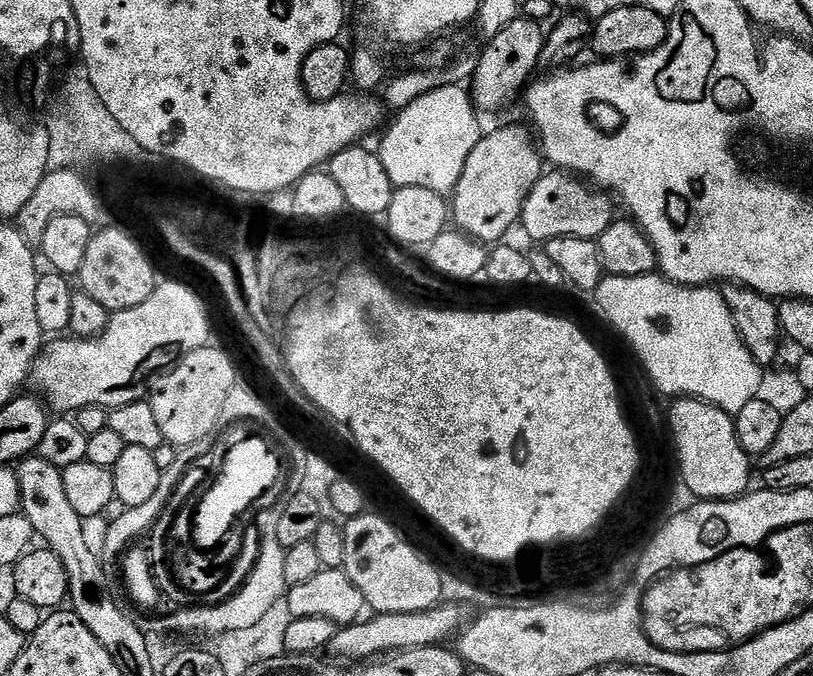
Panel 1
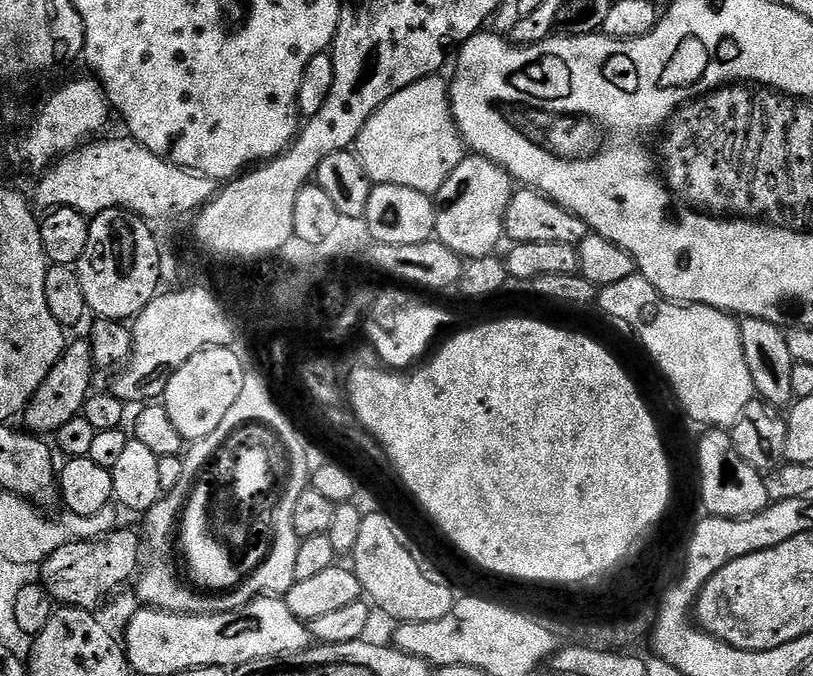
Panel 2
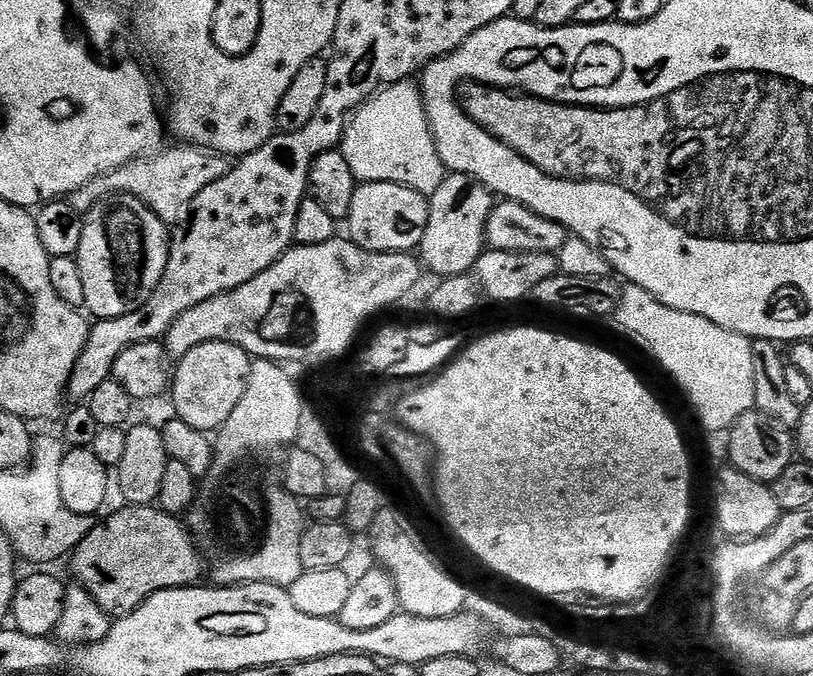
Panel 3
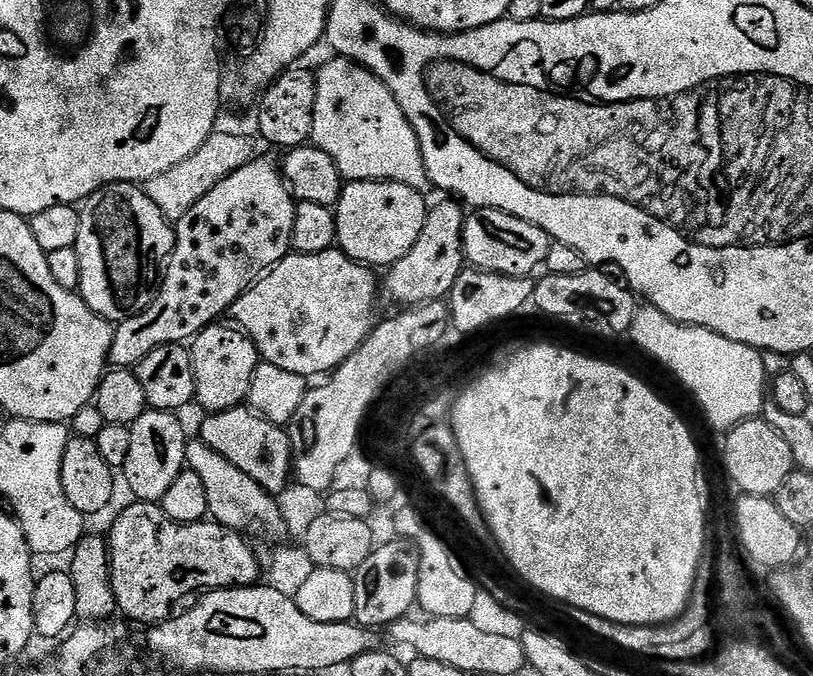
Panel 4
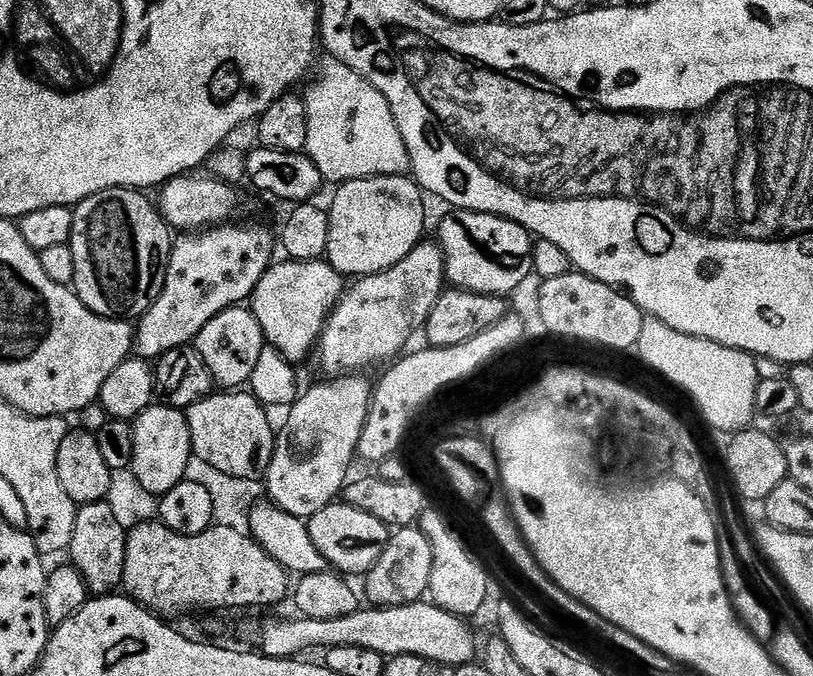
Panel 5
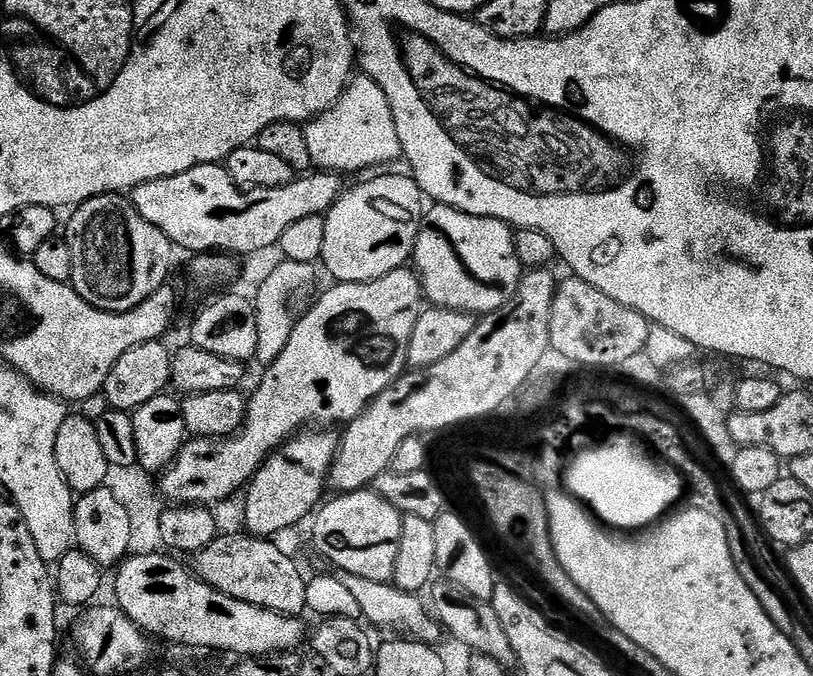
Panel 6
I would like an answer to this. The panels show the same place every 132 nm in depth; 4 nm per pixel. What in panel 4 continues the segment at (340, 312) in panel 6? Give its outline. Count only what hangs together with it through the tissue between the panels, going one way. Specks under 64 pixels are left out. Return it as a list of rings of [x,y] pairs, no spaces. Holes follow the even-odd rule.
[[[444,198],[441,204],[433,203],[428,210],[426,226],[422,226],[422,234],[418,234],[418,242],[410,246],[410,254],[402,258],[387,269],[388,277],[383,277],[382,292],[389,296],[396,306],[411,306],[425,304],[431,300],[444,300],[451,292],[454,282],[458,282],[458,274],[464,271],[466,261],[464,258],[464,217],[465,209],[455,199]]]

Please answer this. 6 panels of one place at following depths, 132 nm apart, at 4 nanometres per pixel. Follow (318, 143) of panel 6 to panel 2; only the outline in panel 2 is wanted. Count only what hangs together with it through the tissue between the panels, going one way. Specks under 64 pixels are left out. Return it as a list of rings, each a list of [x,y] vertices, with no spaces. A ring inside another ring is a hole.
[[[439,75],[427,76],[406,86],[366,122],[354,151],[373,185],[406,186],[435,197],[446,178],[464,161],[466,145],[452,117],[450,84],[440,79]]]

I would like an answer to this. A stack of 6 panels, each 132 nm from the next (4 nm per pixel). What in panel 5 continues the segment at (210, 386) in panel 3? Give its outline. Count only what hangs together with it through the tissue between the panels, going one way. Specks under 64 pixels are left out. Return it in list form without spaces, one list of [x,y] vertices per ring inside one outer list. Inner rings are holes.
[[[237,306],[222,310],[218,318],[210,318],[210,322],[206,322],[196,336],[194,347],[202,362],[206,362],[213,381],[221,389],[240,390],[251,381],[254,366],[258,366],[258,358],[266,347],[266,341],[262,326],[258,326],[258,318],[254,318],[251,307]]]

